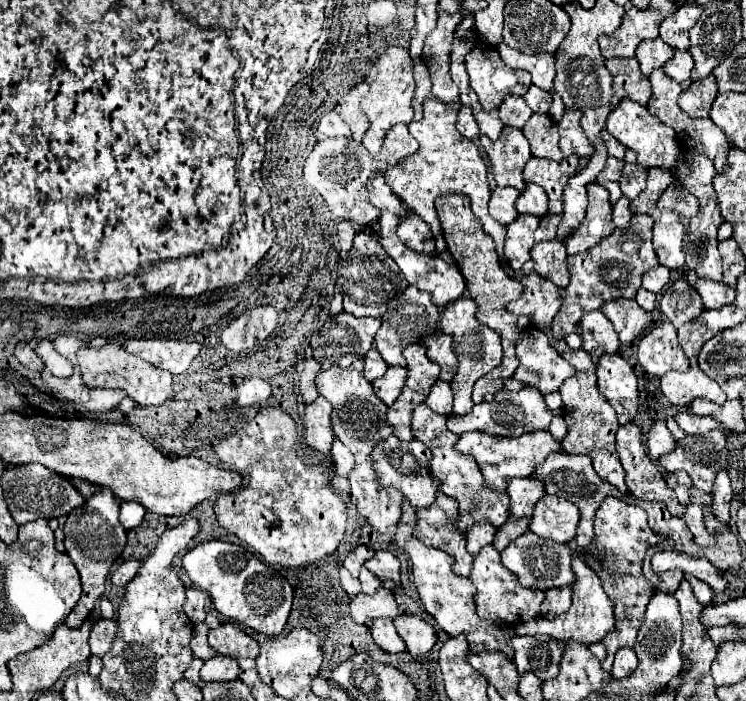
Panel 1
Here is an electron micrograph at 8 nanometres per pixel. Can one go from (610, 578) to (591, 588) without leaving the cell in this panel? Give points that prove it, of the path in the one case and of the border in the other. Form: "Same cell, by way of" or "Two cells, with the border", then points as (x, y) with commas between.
Two cells, with the border (584, 561), (601, 579), (603, 590), (613, 601), (614, 608)

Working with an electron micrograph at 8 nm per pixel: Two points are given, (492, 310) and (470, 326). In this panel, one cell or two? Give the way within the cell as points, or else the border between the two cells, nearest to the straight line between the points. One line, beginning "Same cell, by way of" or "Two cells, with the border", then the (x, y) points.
Two cells, with the border (466, 292), (475, 301), (477, 320), (486, 324), (502, 338), (502, 362), (475, 382), (472, 391), (474, 404)

